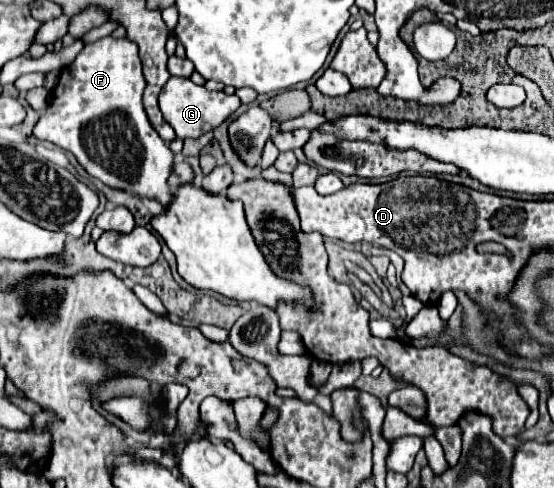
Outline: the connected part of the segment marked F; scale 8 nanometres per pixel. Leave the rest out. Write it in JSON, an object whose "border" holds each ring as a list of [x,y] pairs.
{"border":[[[105,37],[97,43],[85,45],[77,59],[61,71],[59,85],[51,93],[51,101],[35,125],[35,137],[49,141],[65,151],[71,151],[79,165],[95,179],[103,181],[111,189],[131,191],[139,199],[155,199],[165,209],[173,201],[173,191],[169,189],[169,175],[173,171],[173,153],[167,143],[151,127],[141,97],[145,89],[145,79],[141,73],[141,59],[137,55],[137,45],[129,39]]]}

